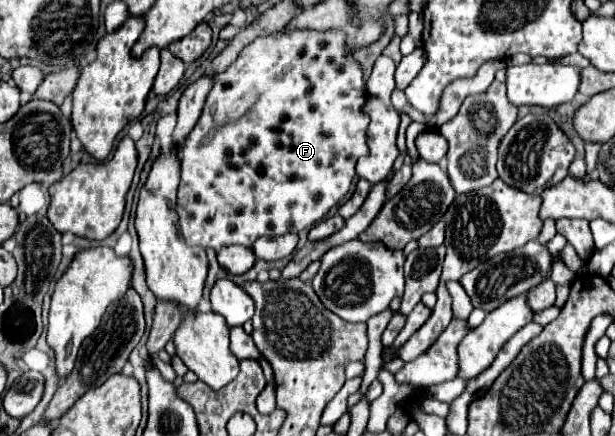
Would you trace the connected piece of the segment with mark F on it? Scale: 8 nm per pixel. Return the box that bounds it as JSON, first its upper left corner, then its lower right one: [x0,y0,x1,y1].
[177,32,367,250]

